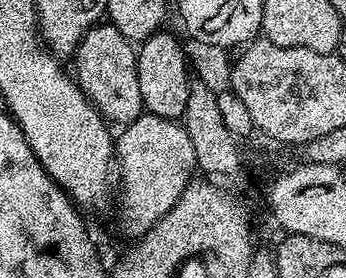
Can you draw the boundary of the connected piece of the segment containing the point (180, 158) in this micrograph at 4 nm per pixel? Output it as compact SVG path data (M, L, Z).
M144 112L143 116L138 117L132 125L126 126L120 133L123 134L121 134L120 137L118 134L117 137L117 161L120 166L123 164L123 206L119 209L119 221L123 224L123 233L125 236L132 237L131 239L138 239L142 237L144 233L151 230L153 226L169 212L173 207L173 203L177 203L177 199L181 199L185 187L191 184L193 178L196 176L197 166L195 164L195 156L193 155L193 143L189 139L189 131L178 120L170 121L164 117L158 117L152 113Z

